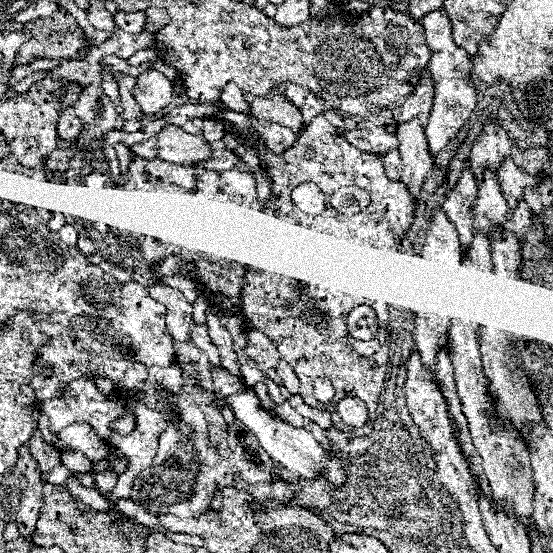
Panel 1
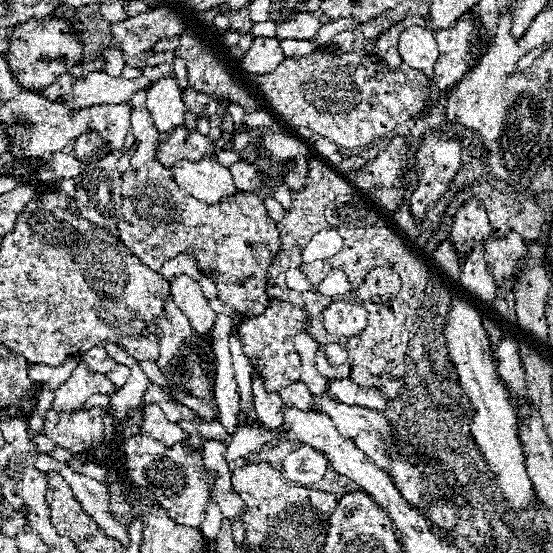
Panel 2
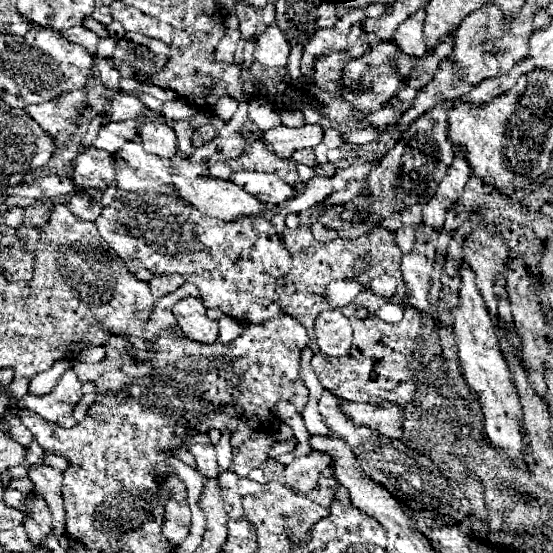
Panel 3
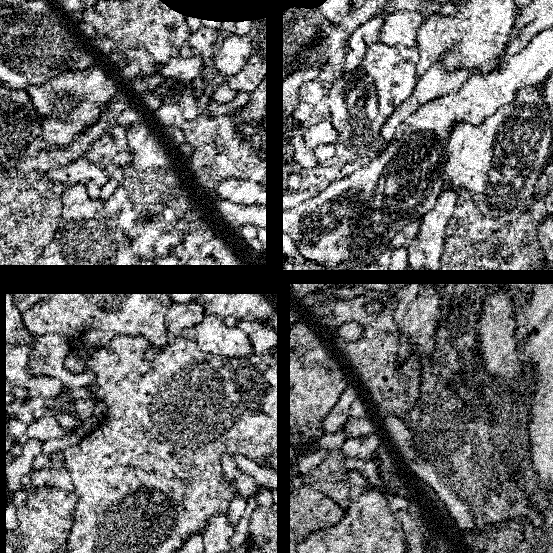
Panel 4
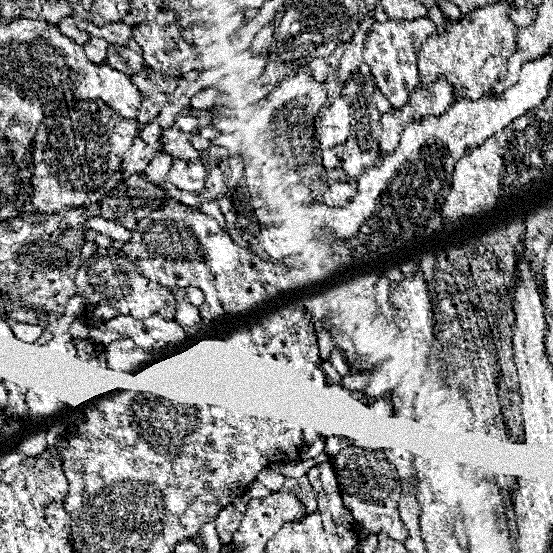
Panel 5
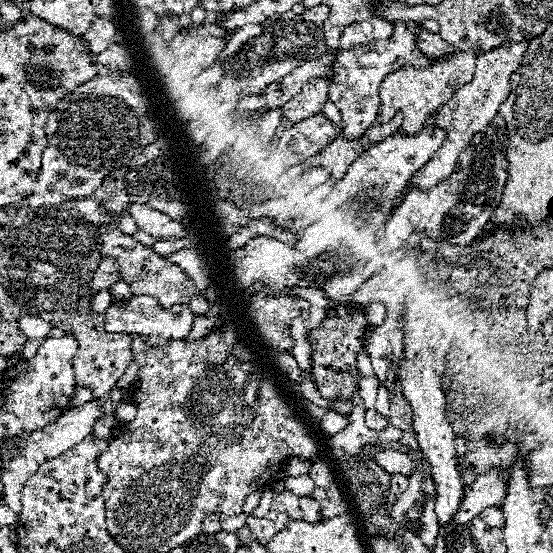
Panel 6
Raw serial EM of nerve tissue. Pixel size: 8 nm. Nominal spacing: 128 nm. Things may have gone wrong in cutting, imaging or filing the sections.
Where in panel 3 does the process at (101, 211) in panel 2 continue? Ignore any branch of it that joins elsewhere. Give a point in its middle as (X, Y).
(86, 206)

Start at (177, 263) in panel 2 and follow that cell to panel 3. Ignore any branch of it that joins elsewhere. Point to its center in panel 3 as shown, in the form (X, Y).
(167, 284)

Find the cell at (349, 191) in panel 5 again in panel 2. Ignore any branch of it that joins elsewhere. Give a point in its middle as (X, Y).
(245, 177)

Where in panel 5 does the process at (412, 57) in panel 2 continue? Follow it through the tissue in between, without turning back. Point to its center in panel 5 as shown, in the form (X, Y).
(403, 6)

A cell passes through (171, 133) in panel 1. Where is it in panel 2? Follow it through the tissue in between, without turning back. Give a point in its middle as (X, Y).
(206, 180)

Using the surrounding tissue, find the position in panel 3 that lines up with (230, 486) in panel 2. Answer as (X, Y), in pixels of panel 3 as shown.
(225, 492)

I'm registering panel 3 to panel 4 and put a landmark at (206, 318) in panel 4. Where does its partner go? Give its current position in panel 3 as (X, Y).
(187, 310)

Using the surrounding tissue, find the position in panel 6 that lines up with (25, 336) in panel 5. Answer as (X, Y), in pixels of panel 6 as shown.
(34, 328)

